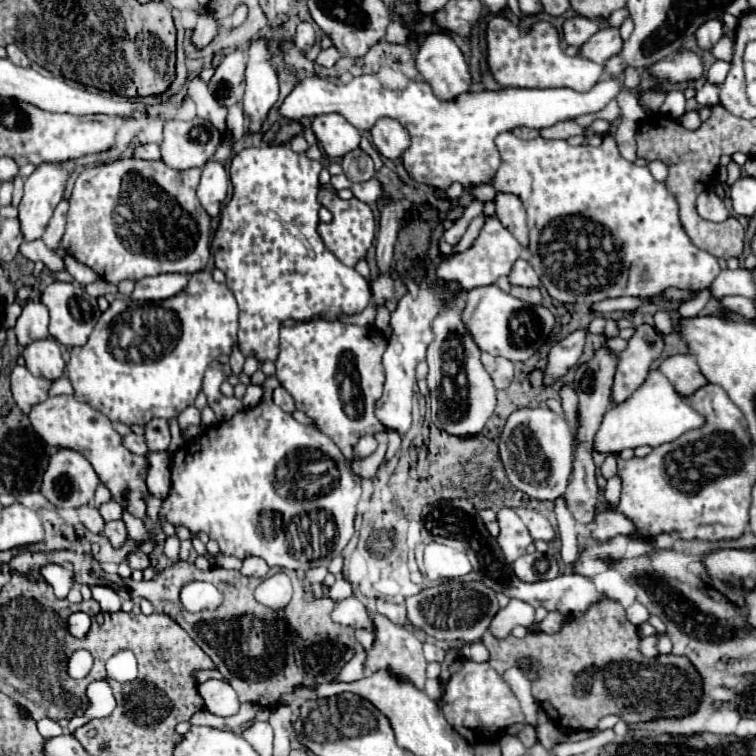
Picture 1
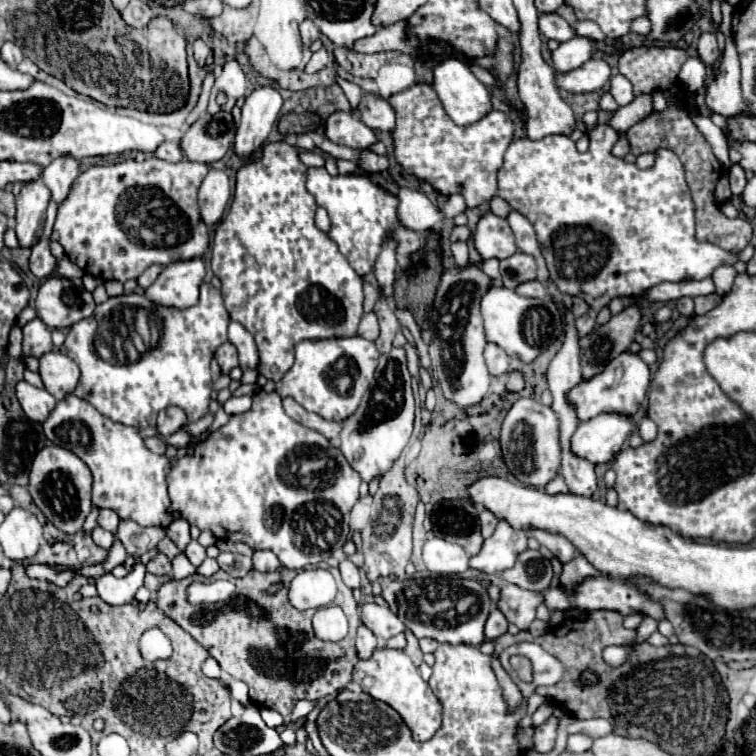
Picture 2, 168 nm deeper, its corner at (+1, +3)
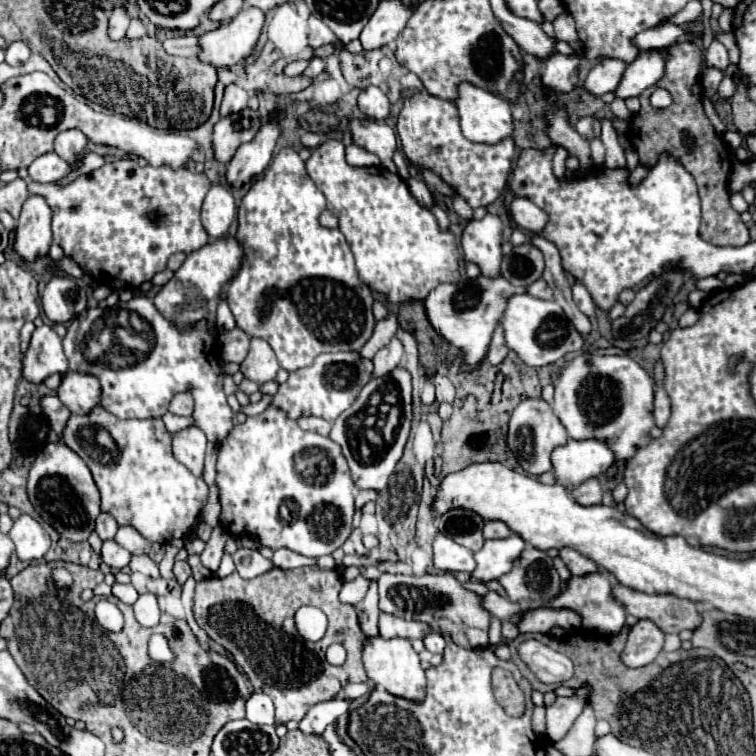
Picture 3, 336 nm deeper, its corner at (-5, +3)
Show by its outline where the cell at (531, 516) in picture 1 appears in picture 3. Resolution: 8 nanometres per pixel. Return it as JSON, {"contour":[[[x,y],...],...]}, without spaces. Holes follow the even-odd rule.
{"contour":[[[561,549],[559,551],[559,557],[569,567],[571,575],[587,575],[587,573],[597,573],[599,571],[599,567],[591,559],[583,557],[575,549]]]}

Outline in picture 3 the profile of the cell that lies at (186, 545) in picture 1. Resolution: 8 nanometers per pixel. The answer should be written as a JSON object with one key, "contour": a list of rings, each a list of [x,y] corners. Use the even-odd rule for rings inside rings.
{"contour":[[[215,527],[211,539],[209,539],[207,545],[205,545],[205,551],[201,553],[201,561],[203,561],[203,565],[205,565],[211,573],[215,573],[215,571],[219,569],[221,557],[223,557],[223,553],[225,553],[225,543],[227,543],[227,539],[229,539],[227,529]]]}

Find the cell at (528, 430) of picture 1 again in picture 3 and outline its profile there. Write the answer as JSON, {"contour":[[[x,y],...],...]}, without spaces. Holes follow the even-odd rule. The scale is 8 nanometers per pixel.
{"contour":[[[525,399],[521,401],[509,421],[509,449],[517,457],[519,465],[525,469],[525,473],[539,477],[545,471],[551,471],[551,451],[559,445],[565,445],[569,441],[567,431],[563,429],[561,421],[555,417],[549,403],[543,399]]]}

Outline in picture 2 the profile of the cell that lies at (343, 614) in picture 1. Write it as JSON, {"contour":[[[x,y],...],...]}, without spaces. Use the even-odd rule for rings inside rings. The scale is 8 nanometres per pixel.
{"contour":[[[377,603],[361,605],[361,623],[373,631],[373,635],[379,639],[379,645],[383,645],[389,637],[397,635],[397,633],[389,633],[389,629],[393,625],[393,617],[395,617],[395,621],[399,621],[397,615],[391,613],[383,605],[377,605]]]}

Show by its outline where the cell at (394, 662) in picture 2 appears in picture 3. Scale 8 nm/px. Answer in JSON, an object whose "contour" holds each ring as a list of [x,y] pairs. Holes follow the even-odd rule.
{"contour":[[[381,635],[365,639],[363,665],[365,665],[367,677],[377,685],[377,689],[385,689],[393,695],[413,699],[413,701],[421,701],[425,697],[425,671],[421,669],[419,655],[411,647],[409,639],[403,639],[403,637],[383,639]]]}

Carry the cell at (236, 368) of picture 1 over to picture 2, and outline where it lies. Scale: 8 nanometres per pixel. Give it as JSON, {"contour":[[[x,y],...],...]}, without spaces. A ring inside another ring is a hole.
{"contour":[[[237,321],[229,323],[229,343],[235,345],[237,353],[239,353],[239,367],[247,369],[253,367],[257,369],[257,347],[253,341],[253,335]]]}

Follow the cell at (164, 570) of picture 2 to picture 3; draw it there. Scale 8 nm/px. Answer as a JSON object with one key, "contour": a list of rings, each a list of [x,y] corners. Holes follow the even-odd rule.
{"contour":[[[177,561],[175,567],[173,567],[173,571],[175,571],[175,577],[177,577],[177,581],[179,581],[181,585],[191,577],[191,567],[189,567],[187,561]]]}

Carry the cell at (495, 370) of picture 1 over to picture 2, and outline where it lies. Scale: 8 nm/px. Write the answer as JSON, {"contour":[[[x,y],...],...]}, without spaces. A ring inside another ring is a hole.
{"contour":[[[489,343],[485,347],[485,361],[487,361],[489,373],[495,375],[495,377],[499,377],[499,375],[509,371],[509,357],[507,357],[507,353],[501,347],[493,345],[493,343]]]}

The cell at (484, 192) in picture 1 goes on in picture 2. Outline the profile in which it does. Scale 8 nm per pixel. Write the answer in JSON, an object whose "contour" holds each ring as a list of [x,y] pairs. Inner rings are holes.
{"contour":[[[493,197],[491,201],[491,211],[495,213],[495,215],[501,215],[501,217],[507,217],[507,213],[511,211],[511,207],[509,207],[509,203],[505,201],[505,199],[501,199],[501,197]]]}

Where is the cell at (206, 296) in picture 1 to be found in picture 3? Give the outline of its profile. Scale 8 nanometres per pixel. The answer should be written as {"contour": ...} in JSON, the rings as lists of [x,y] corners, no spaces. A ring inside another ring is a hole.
{"contour":[[[153,305],[151,309],[147,311],[139,311],[137,307],[137,313],[141,313],[141,317],[151,325],[153,333],[155,333],[155,347],[153,347],[149,356],[142,361],[139,361],[139,357],[135,357],[135,353],[99,353],[97,349],[91,351],[91,345],[87,345],[85,351],[77,349],[75,345],[75,339],[77,339],[77,329],[79,329],[79,319],[73,319],[67,327],[67,335],[63,339],[63,347],[65,347],[65,355],[69,359],[69,369],[75,371],[75,373],[89,373],[93,377],[99,379],[101,387],[103,387],[103,399],[101,399],[101,407],[107,409],[109,413],[113,413],[115,417],[119,419],[149,419],[149,417],[163,417],[167,413],[167,407],[169,407],[169,401],[185,391],[187,387],[193,389],[193,397],[195,397],[195,425],[207,435],[207,439],[211,443],[221,443],[229,433],[231,429],[235,427],[235,413],[233,409],[229,407],[227,403],[227,395],[223,391],[223,371],[220,358],[218,358],[217,343],[215,343],[215,337],[213,333],[207,329],[207,323],[205,321],[199,321],[195,327],[191,327],[189,331],[179,331],[173,323],[169,323]]]}

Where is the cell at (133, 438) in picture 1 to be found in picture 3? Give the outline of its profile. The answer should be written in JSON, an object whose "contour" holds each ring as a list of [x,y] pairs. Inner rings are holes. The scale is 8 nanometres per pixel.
{"contour":[[[187,427],[173,437],[173,455],[195,477],[203,477],[205,463],[205,433],[199,427]]]}

